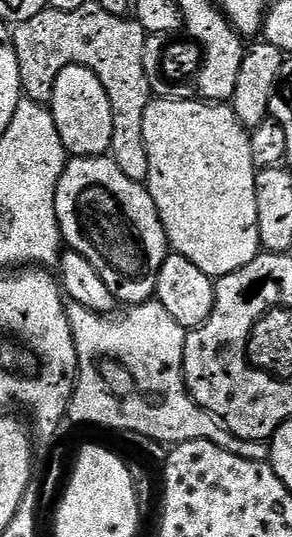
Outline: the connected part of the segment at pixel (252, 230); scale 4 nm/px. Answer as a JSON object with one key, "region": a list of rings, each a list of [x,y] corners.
{"region":[[[184,97],[182,99],[152,98],[151,103],[145,109],[145,145],[149,153],[149,173],[147,174],[146,188],[153,197],[153,205],[157,205],[157,213],[161,217],[161,225],[167,234],[170,250],[174,254],[185,257],[201,269],[201,273],[212,277],[228,275],[253,261],[261,254],[259,246],[259,230],[257,229],[257,193],[255,192],[255,176],[257,168],[253,165],[253,153],[249,153],[249,141],[251,140],[248,128],[237,121],[237,113],[225,103],[209,103],[198,98]]]}

